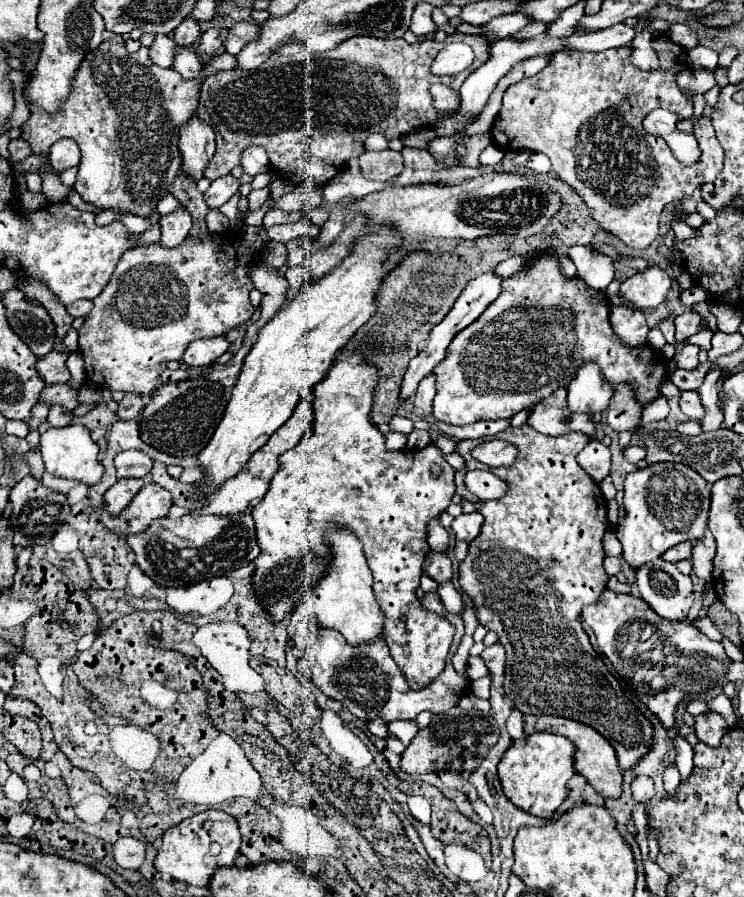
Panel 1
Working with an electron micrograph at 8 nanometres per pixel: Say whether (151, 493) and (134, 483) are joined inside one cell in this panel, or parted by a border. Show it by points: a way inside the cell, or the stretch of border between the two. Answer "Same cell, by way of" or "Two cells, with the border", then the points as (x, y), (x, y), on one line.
Two cells, with the border (104, 506), (107, 509), (107, 513), (118, 515), (130, 504), (145, 485)

